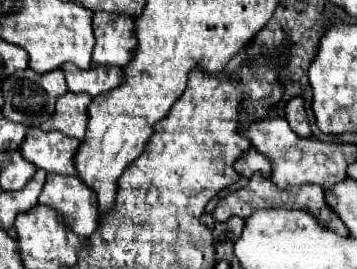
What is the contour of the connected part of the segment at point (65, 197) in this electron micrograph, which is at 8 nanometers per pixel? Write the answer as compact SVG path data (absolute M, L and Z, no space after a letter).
M49 174L39 196L39 204L63 212L73 232L79 232L81 236L91 236L99 224L95 194L91 194L77 176Z

